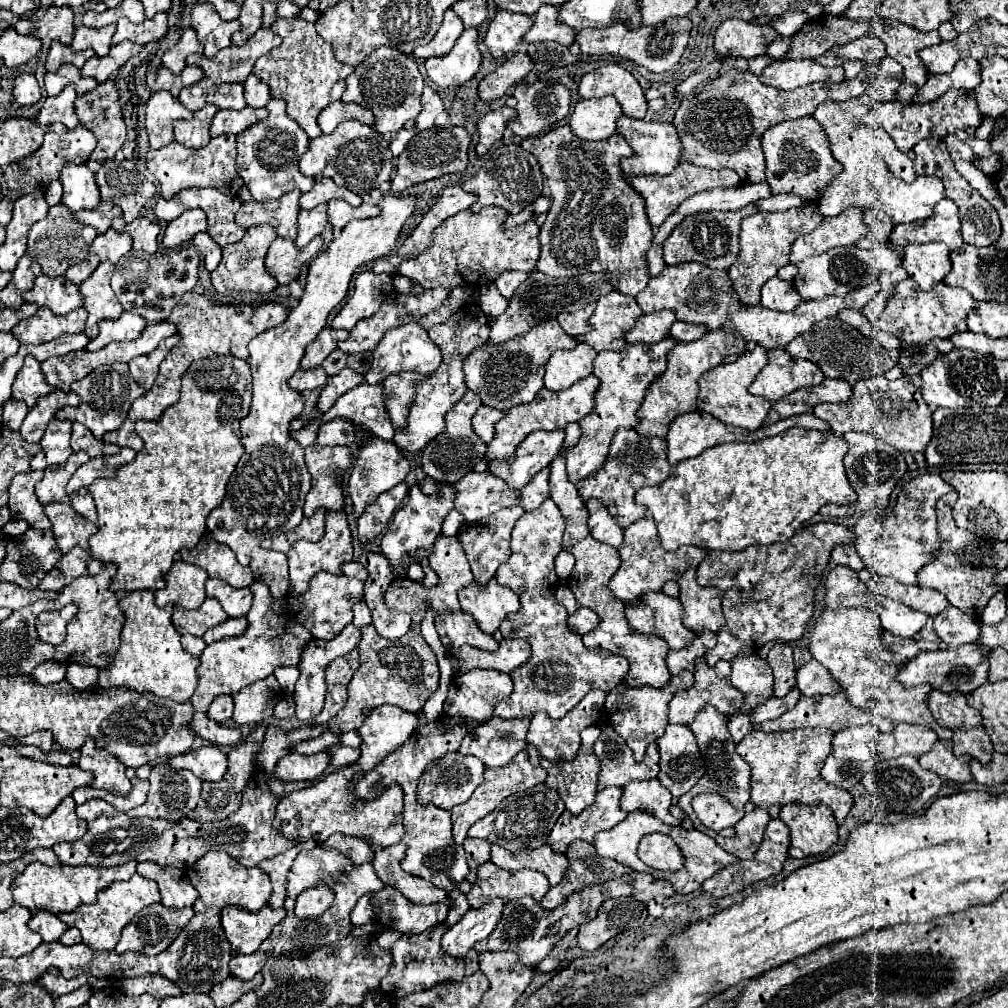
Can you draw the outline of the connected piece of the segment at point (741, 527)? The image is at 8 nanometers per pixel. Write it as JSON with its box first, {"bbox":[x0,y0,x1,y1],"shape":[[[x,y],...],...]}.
{"bbox":[635,429,857,551],"shape":[[[787,429],[775,437],[765,437],[753,443],[727,443],[705,449],[701,455],[681,461],[671,469],[667,481],[657,487],[643,487],[635,501],[645,505],[659,531],[665,551],[677,551],[683,545],[719,551],[743,551],[751,545],[785,543],[789,537],[811,519],[823,505],[849,505],[857,499],[853,487],[845,477],[843,457],[849,445],[843,435],[813,429]]]}

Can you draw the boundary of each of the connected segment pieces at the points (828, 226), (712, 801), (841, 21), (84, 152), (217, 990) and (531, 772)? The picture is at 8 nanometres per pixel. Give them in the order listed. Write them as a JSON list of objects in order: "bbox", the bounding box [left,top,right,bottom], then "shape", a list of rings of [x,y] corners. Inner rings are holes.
[{"bbox":[791,207,867,263],"shape":[[[849,207],[837,217],[823,217],[821,225],[795,239],[791,245],[791,263],[821,255],[833,247],[853,247],[867,235],[867,223],[863,221],[863,211],[859,207]]]},{"bbox":[693,793,744,832],"shape":[[[705,793],[693,799],[693,811],[705,823],[706,827],[719,832],[728,827],[734,827],[742,819],[744,811],[729,805],[721,795]]]},{"bbox":[785,15,875,59],"shape":[[[819,15],[819,17],[813,17],[809,19],[803,29],[793,37],[791,41],[791,51],[785,55],[787,59],[803,59],[803,57],[819,57],[823,55],[825,51],[829,51],[831,47],[837,47],[837,45],[843,45],[843,43],[851,43],[859,37],[863,37],[863,33],[869,29],[869,25],[873,23],[875,19],[871,21],[847,21],[845,17],[833,17],[833,15]]]},{"bbox":[3,123,97,197],"shape":[[[53,123],[45,133],[43,145],[33,155],[27,155],[25,159],[21,159],[17,163],[7,165],[7,169],[3,173],[5,183],[7,183],[7,191],[17,191],[17,197],[23,197],[33,191],[43,191],[53,179],[59,177],[63,163],[73,161],[73,163],[83,165],[83,163],[87,163],[87,159],[95,147],[97,147],[97,137],[85,125],[77,125],[75,129],[67,129],[61,123]]]},{"bbox":[209,973,263,1007],"shape":[[[257,973],[251,981],[241,981],[237,977],[229,977],[223,983],[217,983],[217,987],[213,987],[213,991],[209,995],[211,995],[215,1007],[227,1007],[233,1001],[237,1001],[243,993],[247,993],[247,991],[255,989],[257,985],[261,985],[261,981],[263,981],[261,973]]]},{"bbox":[451,745,545,845],"shape":[[[527,745],[525,751],[521,751],[511,763],[507,763],[505,767],[499,767],[499,769],[485,769],[485,781],[481,783],[481,787],[477,787],[477,791],[473,793],[473,799],[469,799],[469,803],[463,803],[463,805],[457,805],[451,809],[451,815],[453,815],[453,839],[457,845],[461,845],[465,839],[467,839],[467,831],[469,827],[483,819],[487,813],[491,813],[505,797],[509,797],[511,793],[517,793],[517,791],[525,791],[533,785],[539,785],[545,781],[545,769],[539,765],[539,753],[533,745]]]}]

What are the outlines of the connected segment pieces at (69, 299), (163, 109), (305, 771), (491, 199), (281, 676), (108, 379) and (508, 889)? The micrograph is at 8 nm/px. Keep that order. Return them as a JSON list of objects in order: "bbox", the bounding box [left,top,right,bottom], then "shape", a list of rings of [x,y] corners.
[{"bbox":[23,275,83,315],"shape":[[[39,275],[33,289],[23,295],[23,301],[49,307],[55,315],[71,313],[77,307],[83,307],[83,295],[75,283],[69,283],[65,277],[47,277]]]},{"bbox":[147,91,193,149],"shape":[[[161,91],[153,93],[147,101],[147,135],[153,149],[167,147],[173,141],[173,121],[191,119],[193,111],[189,111],[179,99]]]},{"bbox":[277,751,329,781],"shape":[[[329,751],[313,753],[313,755],[289,755],[283,757],[277,765],[277,777],[281,781],[305,781],[305,779],[315,779],[319,777],[325,767],[329,765]]]},{"bbox":[461,143,543,213],"shape":[[[509,143],[501,147],[493,147],[485,155],[483,167],[461,185],[463,191],[469,191],[477,195],[477,205],[473,205],[475,211],[487,207],[487,205],[497,205],[503,207],[507,213],[519,213],[527,205],[531,205],[543,191],[543,175],[541,175],[541,165],[539,161],[525,151],[521,145]]]},{"bbox":[275,667,299,695],"shape":[[[283,667],[281,671],[275,671],[275,677],[281,683],[281,687],[291,695],[293,687],[295,687],[295,683],[299,679],[299,669],[297,667]]]},{"bbox":[55,363,145,439],"shape":[[[113,363],[113,365],[101,365],[93,369],[87,377],[75,381],[71,385],[71,391],[81,395],[81,405],[79,407],[63,407],[57,411],[55,417],[59,419],[69,419],[69,421],[79,421],[91,429],[91,433],[101,439],[103,433],[119,429],[121,423],[127,417],[127,411],[131,409],[133,401],[145,393],[145,389],[131,377],[129,365],[127,363]]]},{"bbox":[467,861,549,909],"shape":[[[487,861],[477,871],[477,881],[473,883],[473,889],[467,893],[467,901],[471,903],[471,907],[477,909],[495,897],[513,901],[529,895],[535,901],[539,901],[541,897],[545,897],[547,891],[549,891],[549,881],[545,879],[545,875],[531,869],[509,873],[501,871],[499,867],[493,867],[493,863]]]}]

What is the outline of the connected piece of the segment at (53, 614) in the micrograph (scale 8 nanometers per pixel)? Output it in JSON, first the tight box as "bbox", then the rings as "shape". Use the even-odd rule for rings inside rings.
{"bbox":[37,603,77,645],"shape":[[[73,603],[65,605],[59,611],[43,611],[37,615],[37,633],[39,639],[51,645],[59,645],[65,641],[65,625],[77,613]]]}

